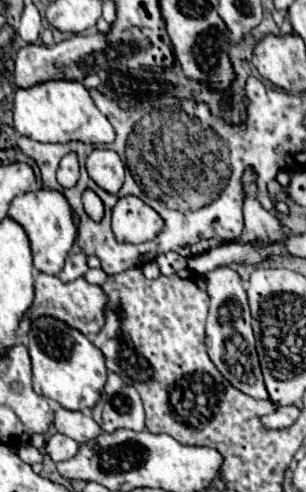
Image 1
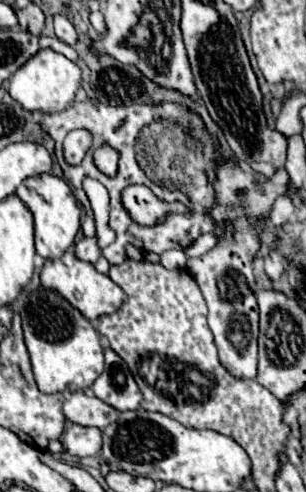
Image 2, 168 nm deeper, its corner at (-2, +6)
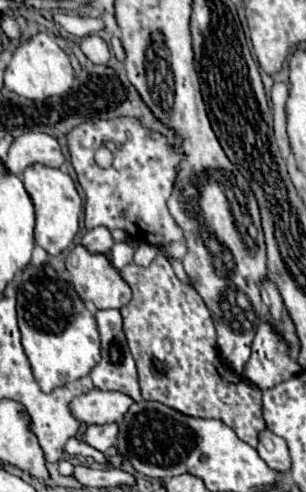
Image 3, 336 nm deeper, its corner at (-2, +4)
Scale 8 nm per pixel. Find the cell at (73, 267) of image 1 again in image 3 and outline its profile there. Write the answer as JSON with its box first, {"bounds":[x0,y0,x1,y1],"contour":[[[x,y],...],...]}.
{"bounds":[81,227,113,253],"contour":[[[95,227],[95,229],[89,229],[81,243],[89,249],[89,251],[95,251],[95,253],[109,253],[111,247],[113,247],[113,237],[109,233],[107,227]]]}

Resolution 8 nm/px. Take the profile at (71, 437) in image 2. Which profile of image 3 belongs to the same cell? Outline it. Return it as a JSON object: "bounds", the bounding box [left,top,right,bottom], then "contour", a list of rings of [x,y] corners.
{"bounds":[83,423,119,453],"contour":[[[111,423],[111,425],[89,425],[85,429],[85,433],[83,433],[83,441],[105,453],[109,447],[115,445],[117,433],[119,433],[119,425],[117,423]]]}

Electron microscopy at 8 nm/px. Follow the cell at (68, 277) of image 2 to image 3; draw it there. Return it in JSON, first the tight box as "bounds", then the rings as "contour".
{"bounds":[67,245,131,309],"contour":[[[75,245],[67,255],[67,269],[73,277],[73,287],[83,301],[93,301],[97,309],[121,309],[131,301],[131,287],[121,277],[121,273],[113,267],[107,255],[89,253],[83,245]]]}

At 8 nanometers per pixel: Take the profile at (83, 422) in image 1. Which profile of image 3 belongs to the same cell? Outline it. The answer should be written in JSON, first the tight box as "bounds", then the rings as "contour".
{"bounds":[71,389,133,425],"contour":[[[91,389],[71,401],[71,411],[85,425],[107,425],[119,423],[131,405],[133,399],[125,393]]]}

